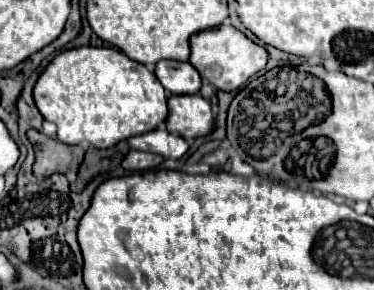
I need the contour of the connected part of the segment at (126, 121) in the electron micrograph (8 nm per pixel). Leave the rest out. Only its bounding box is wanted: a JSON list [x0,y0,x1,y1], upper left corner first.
[35,47,167,149]

